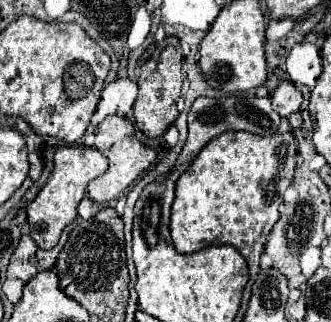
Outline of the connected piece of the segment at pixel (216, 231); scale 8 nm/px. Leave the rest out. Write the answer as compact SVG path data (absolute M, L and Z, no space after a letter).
M228 131L216 139L212 139L200 153L198 157L194 159L194 163L190 165L190 169L186 169L178 183L176 183L176 199L172 203L172 217L170 217L170 235L172 235L172 241L174 241L174 247L176 251L180 253L196 253L204 247L210 247L210 245L232 245L240 251L240 255L246 259L248 267L250 267L250 275L252 275L252 281L250 285L254 283L256 275L258 275L258 269L260 269L260 255L264 251L264 245L266 245L266 239L268 239L268 233L272 231L274 223L278 221L278 207L282 205L282 195L286 191L286 187L292 183L292 177L294 177L294 169L296 169L296 139L292 133L276 133L276 135L270 135L270 137L258 137L258 135L248 135L244 131Z

